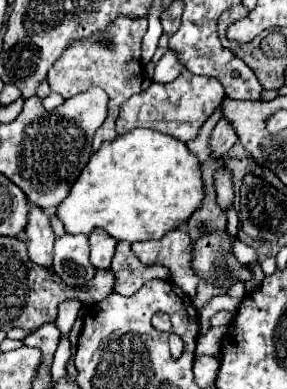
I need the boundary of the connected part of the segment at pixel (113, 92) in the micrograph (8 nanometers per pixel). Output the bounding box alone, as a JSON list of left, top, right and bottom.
[46,16,148,150]

